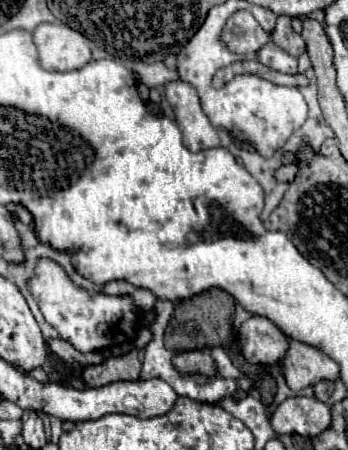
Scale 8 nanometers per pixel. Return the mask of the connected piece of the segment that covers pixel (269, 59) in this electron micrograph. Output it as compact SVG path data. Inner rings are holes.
M267 44L263 46L257 56L253 56L255 60L263 62L265 66L269 68L277 68L279 72L287 72L287 74L295 74L297 72L297 58L287 54L283 48L279 46L273 46L273 44Z

